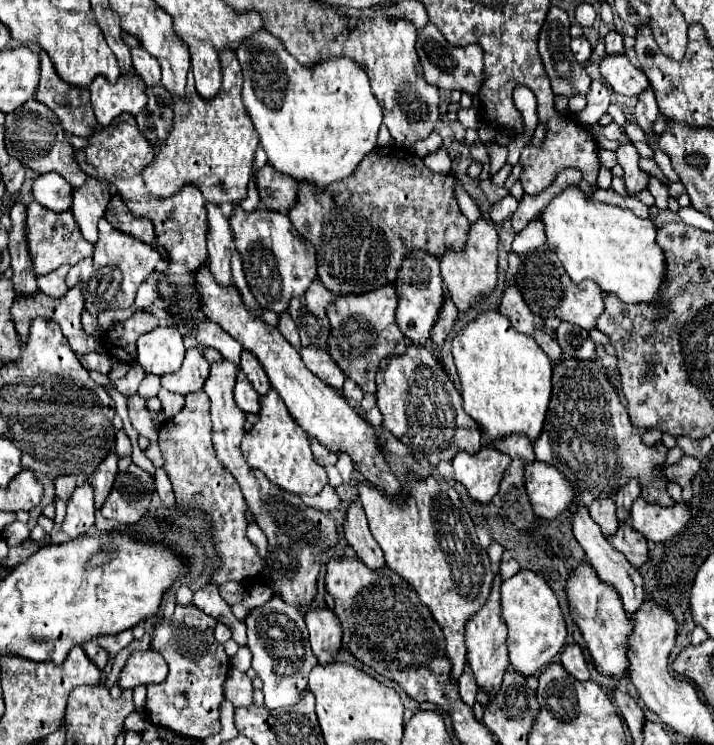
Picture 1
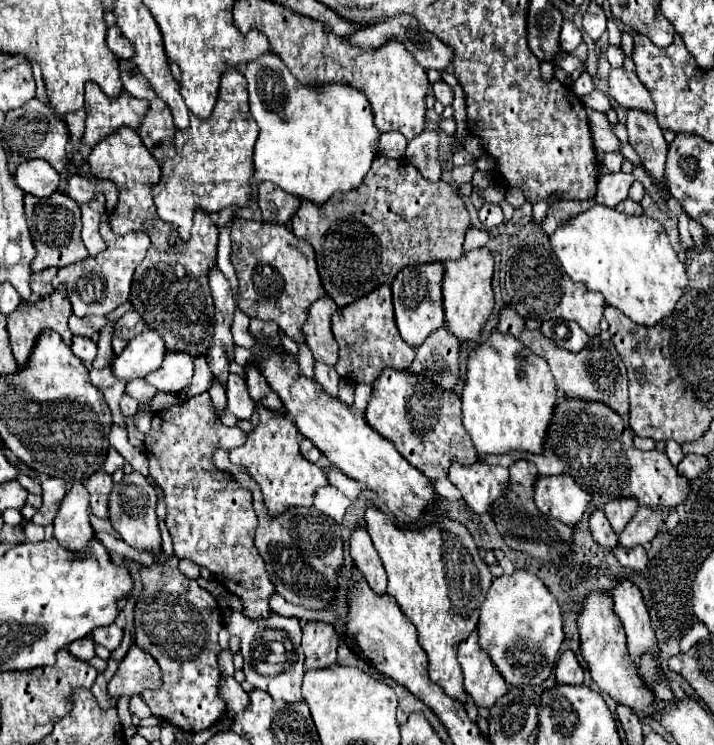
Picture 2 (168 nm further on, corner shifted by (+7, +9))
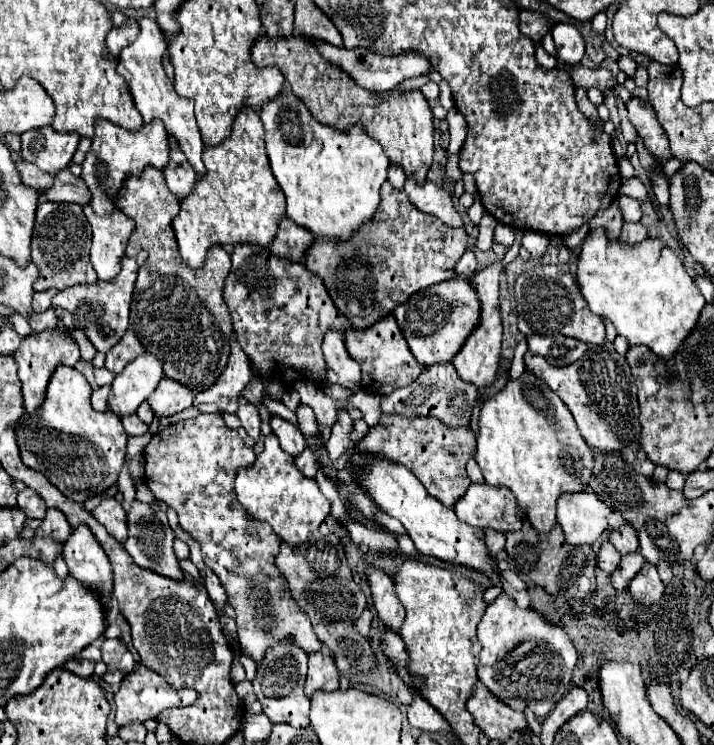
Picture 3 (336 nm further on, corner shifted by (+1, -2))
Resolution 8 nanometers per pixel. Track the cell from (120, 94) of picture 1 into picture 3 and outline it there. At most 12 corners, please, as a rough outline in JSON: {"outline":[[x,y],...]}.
{"outline":[[96,119],[81,178],[92,193],[98,279],[120,271],[134,221],[112,200],[128,175],[168,163],[160,119]]}

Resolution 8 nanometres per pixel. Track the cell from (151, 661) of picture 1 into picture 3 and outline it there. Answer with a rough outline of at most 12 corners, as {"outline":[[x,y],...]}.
{"outline":[[136,665],[122,679],[116,723],[154,719],[194,703],[194,689],[174,689]]}

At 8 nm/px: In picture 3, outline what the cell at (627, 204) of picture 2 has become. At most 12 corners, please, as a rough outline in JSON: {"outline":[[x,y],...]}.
{"outline":[[624,223],[622,241],[640,243],[648,237],[642,223]]}

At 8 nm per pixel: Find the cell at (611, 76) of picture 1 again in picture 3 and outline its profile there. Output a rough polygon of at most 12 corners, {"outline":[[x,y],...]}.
{"outline":[[638,97],[626,103],[648,153],[670,159],[668,139],[652,105]]}

